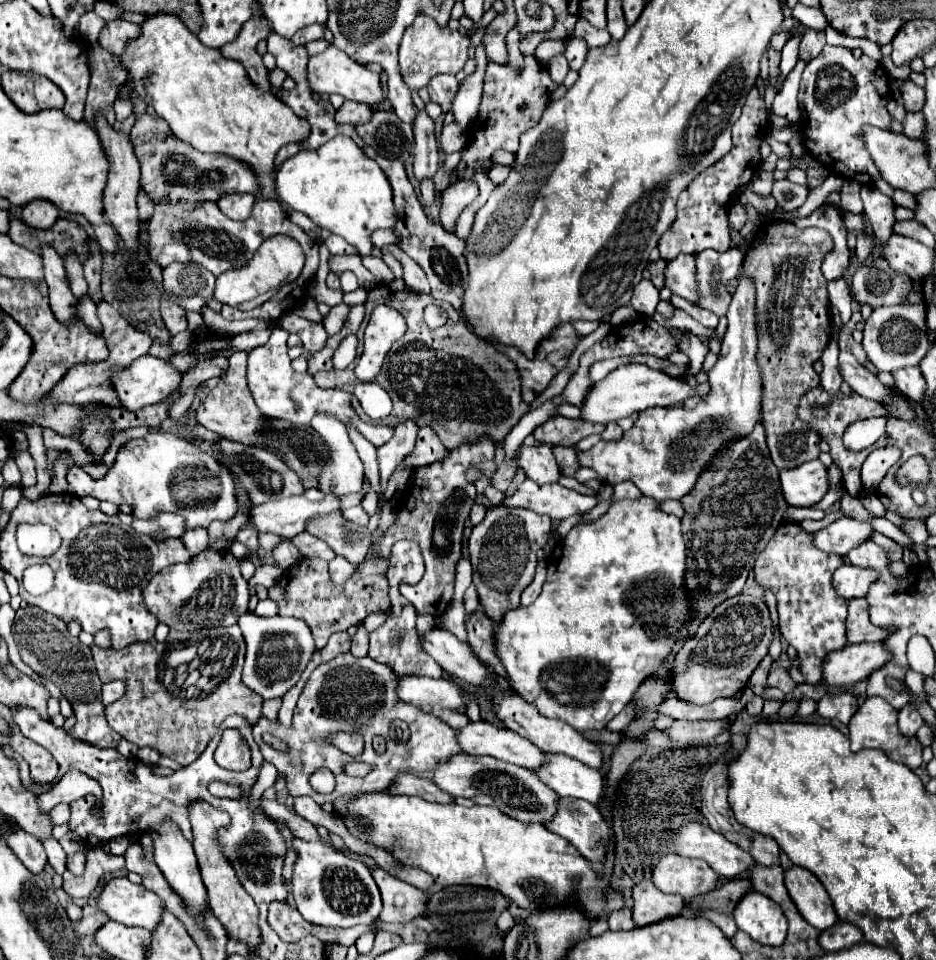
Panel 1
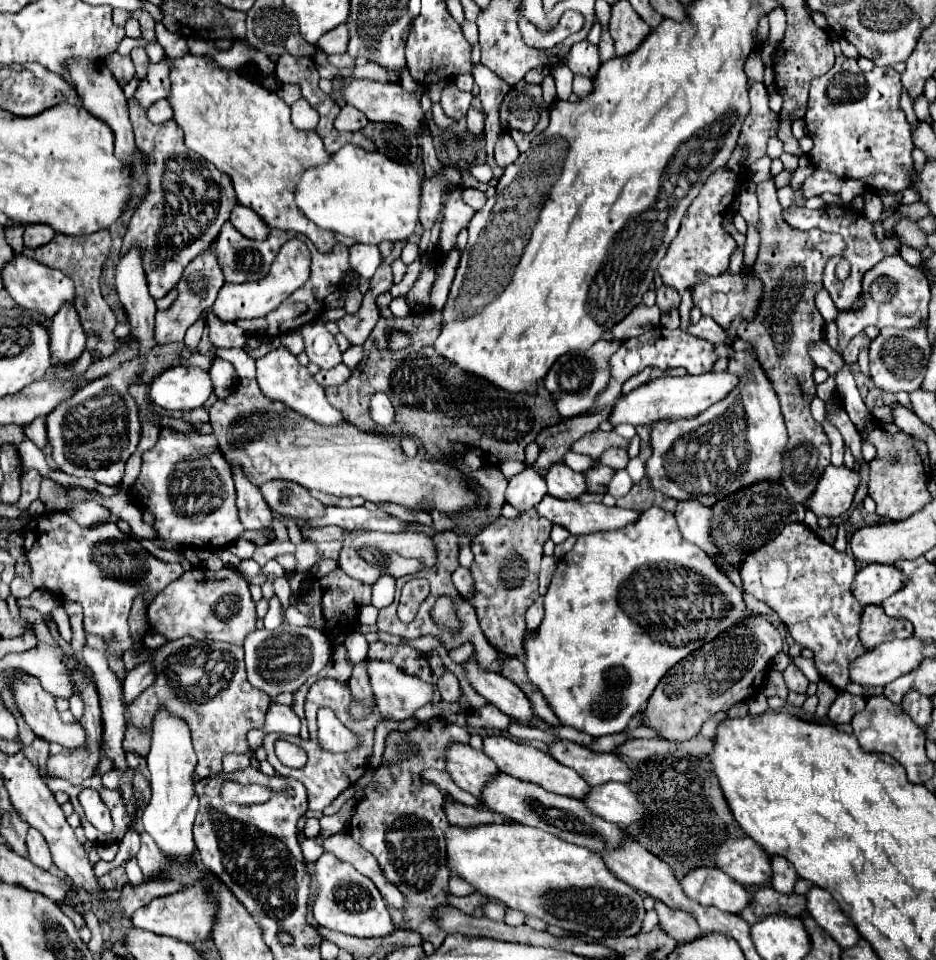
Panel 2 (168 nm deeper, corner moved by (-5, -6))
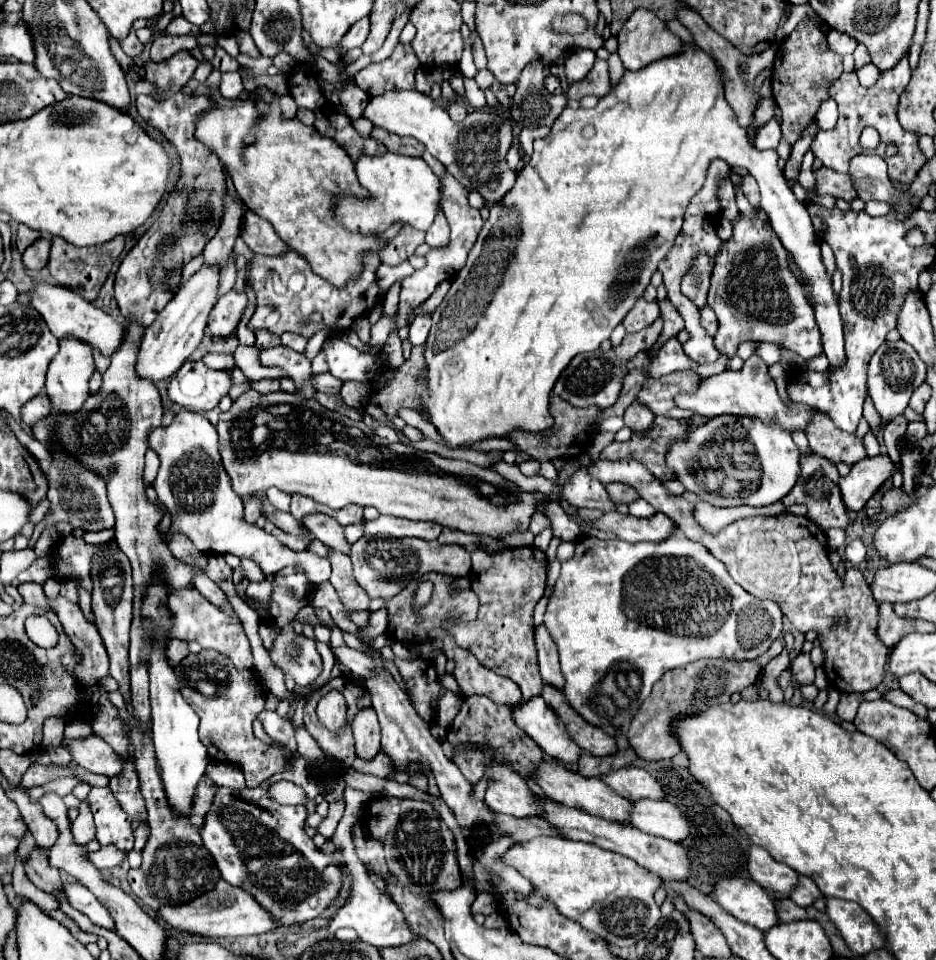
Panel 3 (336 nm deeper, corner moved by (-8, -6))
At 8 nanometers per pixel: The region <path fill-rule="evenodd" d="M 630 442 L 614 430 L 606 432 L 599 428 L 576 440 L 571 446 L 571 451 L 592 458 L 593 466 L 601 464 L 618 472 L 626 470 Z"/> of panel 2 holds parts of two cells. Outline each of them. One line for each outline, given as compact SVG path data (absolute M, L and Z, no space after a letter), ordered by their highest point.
M599 428L576 440L571 446L571 451L575 454L587 455L594 461L593 466L597 466L600 464L601 455L607 449L628 449L630 442L630 440L621 437L614 430L606 432Z
M609 448L601 455L600 464L614 469L615 472L619 470L626 470L629 456L627 449Z

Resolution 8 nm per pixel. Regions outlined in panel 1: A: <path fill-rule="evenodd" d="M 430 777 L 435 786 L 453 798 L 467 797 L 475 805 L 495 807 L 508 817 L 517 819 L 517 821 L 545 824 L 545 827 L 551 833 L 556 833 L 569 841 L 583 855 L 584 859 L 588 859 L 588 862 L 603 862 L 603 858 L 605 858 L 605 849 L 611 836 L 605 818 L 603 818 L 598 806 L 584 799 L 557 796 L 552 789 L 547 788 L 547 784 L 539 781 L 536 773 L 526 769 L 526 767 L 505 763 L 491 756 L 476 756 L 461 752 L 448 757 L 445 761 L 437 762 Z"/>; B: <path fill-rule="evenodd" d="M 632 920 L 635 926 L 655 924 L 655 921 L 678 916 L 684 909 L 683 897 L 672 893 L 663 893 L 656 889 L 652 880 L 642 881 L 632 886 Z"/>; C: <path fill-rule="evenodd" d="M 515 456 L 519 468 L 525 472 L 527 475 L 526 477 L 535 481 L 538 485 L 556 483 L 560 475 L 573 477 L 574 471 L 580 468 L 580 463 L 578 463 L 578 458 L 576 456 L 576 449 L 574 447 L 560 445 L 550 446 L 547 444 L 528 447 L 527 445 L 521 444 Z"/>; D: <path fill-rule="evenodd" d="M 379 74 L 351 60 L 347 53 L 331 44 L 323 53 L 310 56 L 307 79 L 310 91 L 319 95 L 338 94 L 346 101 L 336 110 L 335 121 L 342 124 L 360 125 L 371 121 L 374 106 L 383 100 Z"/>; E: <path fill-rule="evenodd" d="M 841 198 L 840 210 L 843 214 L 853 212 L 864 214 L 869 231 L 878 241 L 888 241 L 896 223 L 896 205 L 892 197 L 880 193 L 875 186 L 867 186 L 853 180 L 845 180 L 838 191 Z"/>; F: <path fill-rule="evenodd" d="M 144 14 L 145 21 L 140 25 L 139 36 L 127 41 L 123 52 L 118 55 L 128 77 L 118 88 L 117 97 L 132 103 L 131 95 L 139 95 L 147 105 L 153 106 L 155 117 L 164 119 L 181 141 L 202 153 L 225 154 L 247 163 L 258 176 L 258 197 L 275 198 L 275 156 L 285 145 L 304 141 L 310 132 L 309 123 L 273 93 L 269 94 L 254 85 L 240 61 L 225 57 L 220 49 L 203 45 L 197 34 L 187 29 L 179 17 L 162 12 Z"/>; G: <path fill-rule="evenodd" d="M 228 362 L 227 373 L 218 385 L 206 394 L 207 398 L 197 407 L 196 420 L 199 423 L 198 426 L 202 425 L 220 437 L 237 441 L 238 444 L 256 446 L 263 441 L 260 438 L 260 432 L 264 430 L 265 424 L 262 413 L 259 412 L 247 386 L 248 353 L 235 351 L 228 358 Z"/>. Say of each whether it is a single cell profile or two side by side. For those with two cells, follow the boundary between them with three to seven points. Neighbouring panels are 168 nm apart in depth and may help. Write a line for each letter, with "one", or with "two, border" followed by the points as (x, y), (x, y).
A: two, border (560, 797), (557, 800), (553, 816), (543, 823)
B: one
C: two, border (552, 446), (551, 452), (561, 474)
D: two, border (346, 100), (358, 100), (373, 108)
E: two, border (862, 185), (859, 189), (862, 213)
F: one
G: one

